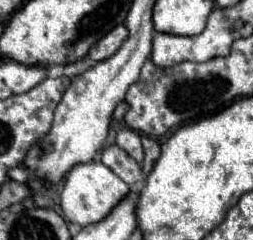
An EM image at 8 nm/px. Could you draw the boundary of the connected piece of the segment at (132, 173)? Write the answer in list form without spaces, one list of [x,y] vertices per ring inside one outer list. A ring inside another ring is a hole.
[[[111,145],[101,151],[101,163],[107,165],[117,177],[123,177],[123,181],[127,181],[127,185],[133,185],[143,179],[143,173],[141,173],[141,167],[137,165],[137,161],[133,157],[129,157],[117,145]]]

